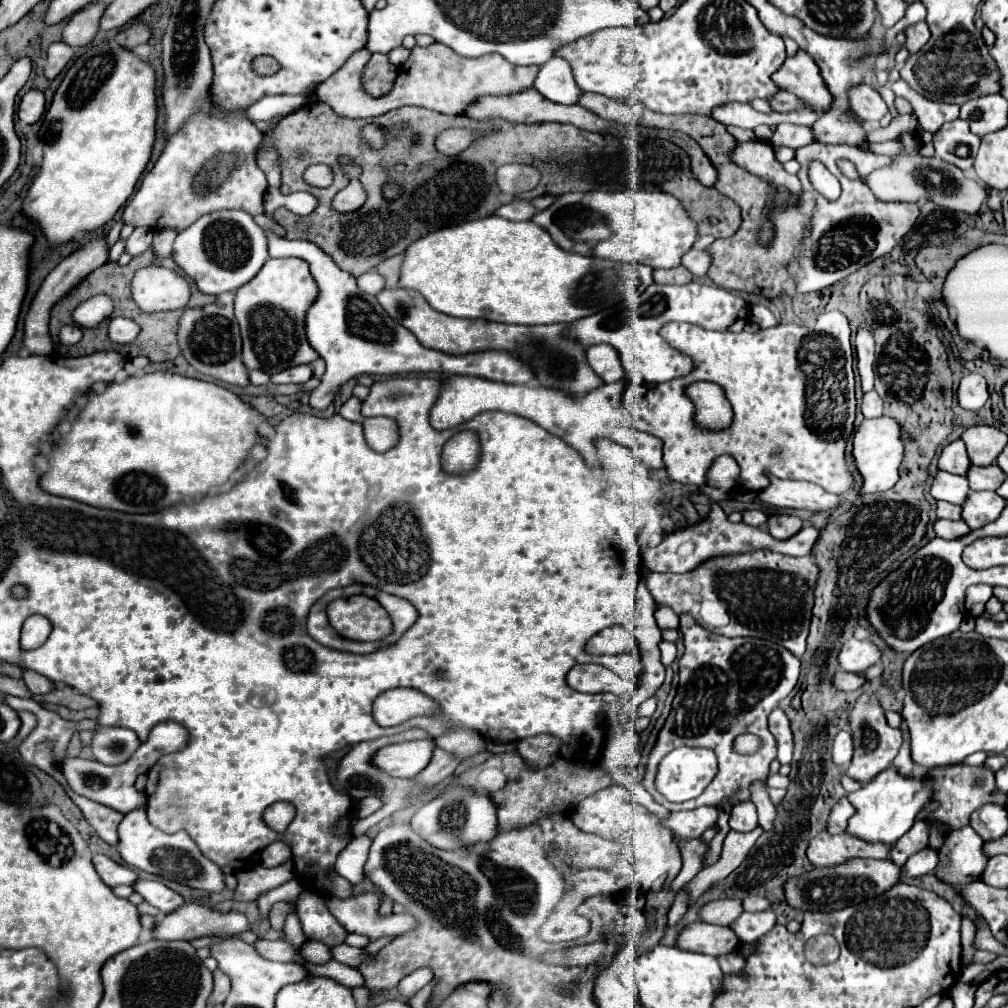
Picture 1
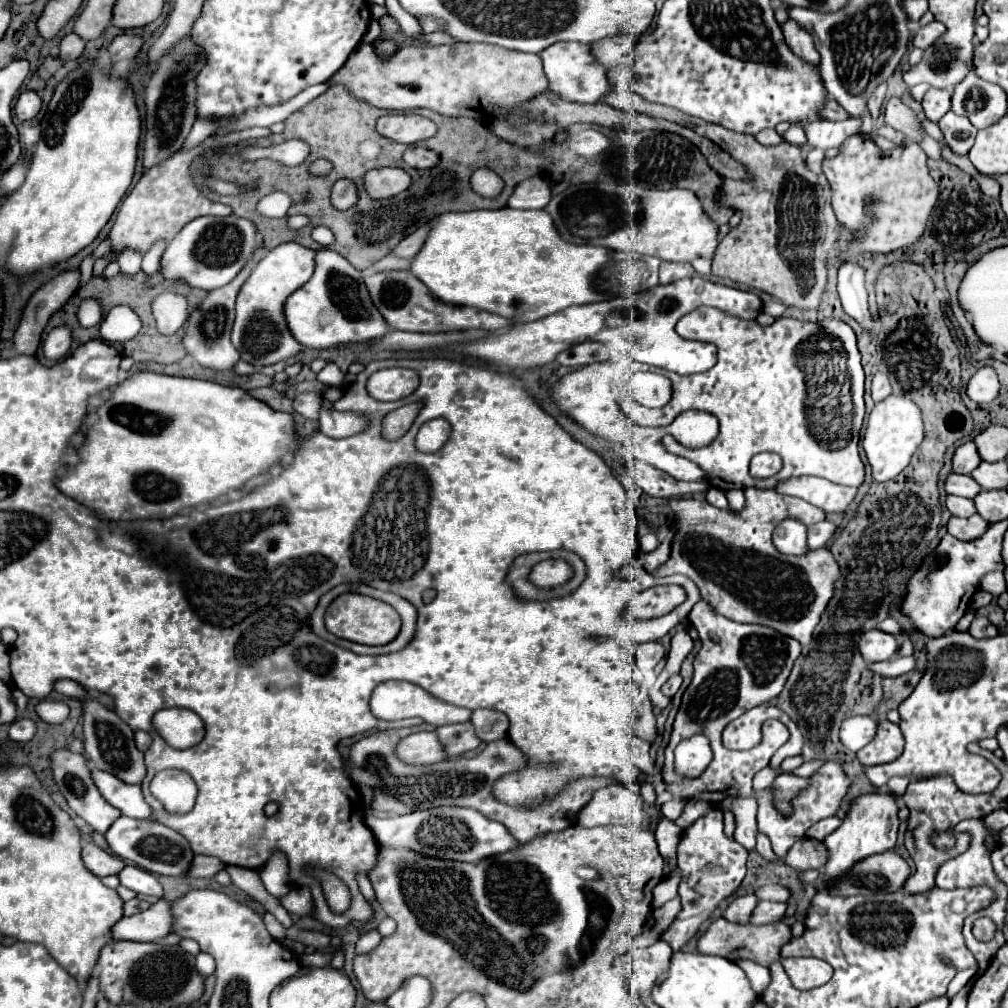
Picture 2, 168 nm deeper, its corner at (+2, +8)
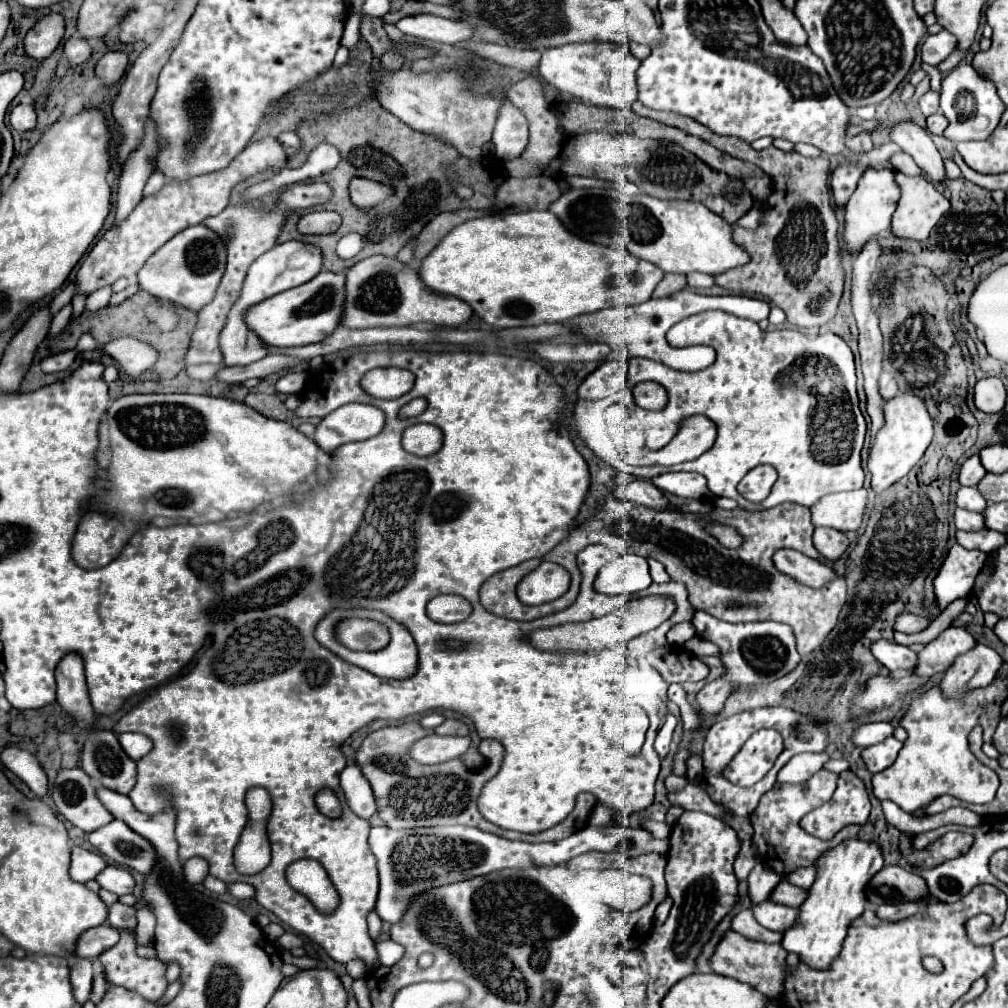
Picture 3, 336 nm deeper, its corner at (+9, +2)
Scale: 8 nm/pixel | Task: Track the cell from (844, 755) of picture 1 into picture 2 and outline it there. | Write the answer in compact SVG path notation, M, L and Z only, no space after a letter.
M855 715L841 725L841 743L851 751L859 751L875 737L875 733L877 733L875 717Z

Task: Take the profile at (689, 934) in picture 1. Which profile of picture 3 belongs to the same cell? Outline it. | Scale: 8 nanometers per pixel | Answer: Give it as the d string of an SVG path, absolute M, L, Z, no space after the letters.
M726 931L720 939L720 943L714 949L714 955L710 957L708 965L714 973L738 979L742 983L752 985L760 993L764 993L768 999L778 999L784 991L784 961L786 961L786 949L782 943L762 943L746 939L744 935L738 935L736 931Z

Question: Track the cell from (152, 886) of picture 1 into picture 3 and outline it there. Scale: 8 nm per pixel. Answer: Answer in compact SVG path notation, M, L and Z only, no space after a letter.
M108 865L106 871L102 871L102 875L98 875L96 881L98 881L104 889L116 893L118 897L132 893L134 887L136 887L134 877L132 877L126 869L116 867L116 865Z

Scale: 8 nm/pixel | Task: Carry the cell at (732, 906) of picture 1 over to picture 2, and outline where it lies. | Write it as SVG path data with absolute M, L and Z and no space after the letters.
M755 895L737 897L737 899L723 911L723 917L725 917L727 921L731 921L731 923L741 923L741 925L745 925L745 923L749 923L751 913L753 913L753 909L757 907L757 903L759 903L759 899L757 899Z

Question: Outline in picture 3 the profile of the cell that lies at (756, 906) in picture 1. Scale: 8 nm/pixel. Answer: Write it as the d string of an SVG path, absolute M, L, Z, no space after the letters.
M780 881L776 889L770 893L770 901L782 903L788 907L800 907L802 899L806 899L806 889L798 889L786 881Z

